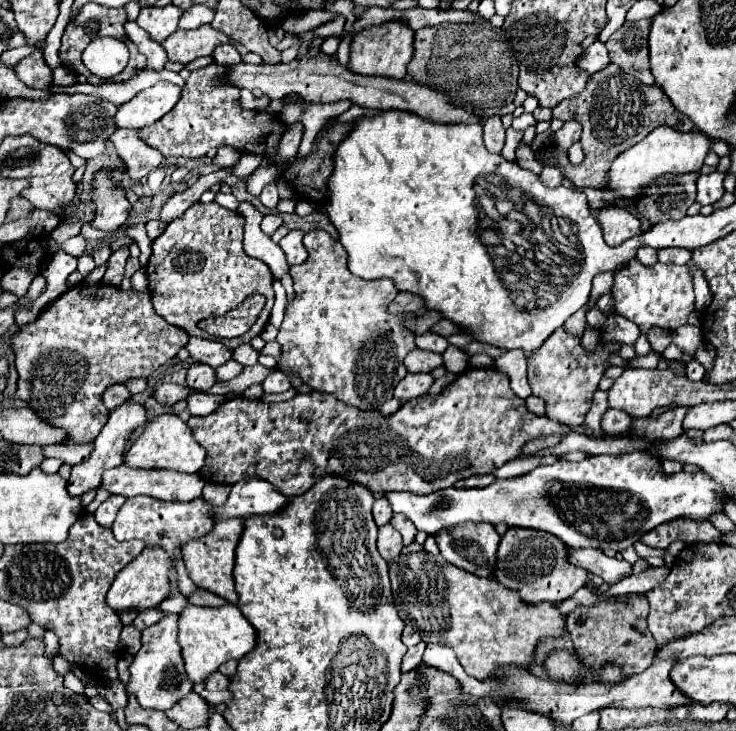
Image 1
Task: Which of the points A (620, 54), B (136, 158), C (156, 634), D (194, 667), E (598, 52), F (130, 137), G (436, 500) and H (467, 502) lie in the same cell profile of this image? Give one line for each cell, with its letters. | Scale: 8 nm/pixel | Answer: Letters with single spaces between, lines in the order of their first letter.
A
B F
C
D
E
G H

